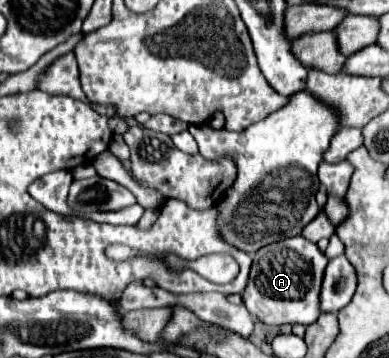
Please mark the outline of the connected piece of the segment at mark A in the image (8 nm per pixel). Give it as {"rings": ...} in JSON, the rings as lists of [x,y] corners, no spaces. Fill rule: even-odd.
{"rings":[[[303,236],[269,244],[257,250],[257,254],[253,256],[249,282],[243,290],[243,304],[251,316],[269,326],[281,324],[309,326],[321,314],[319,290],[325,266],[327,266],[325,254]]]}

